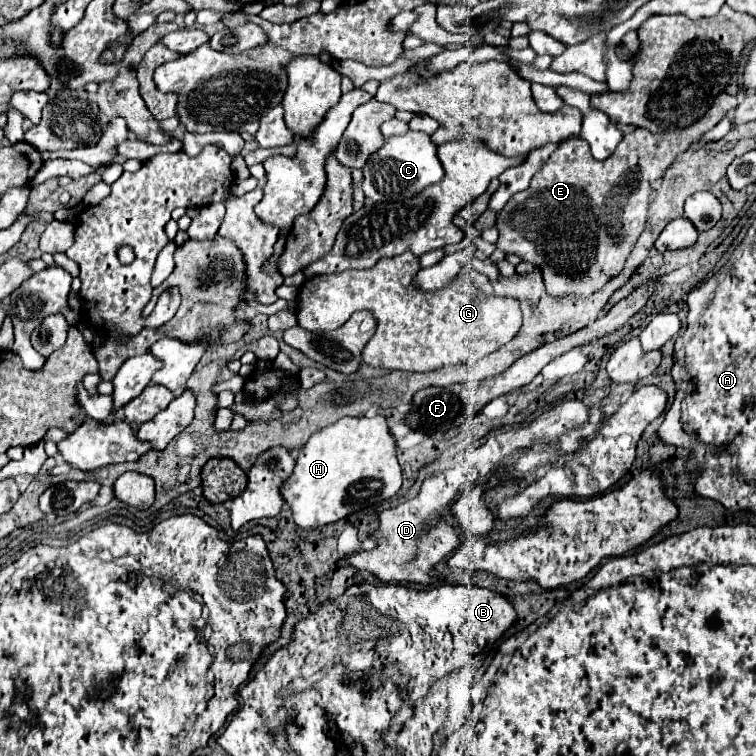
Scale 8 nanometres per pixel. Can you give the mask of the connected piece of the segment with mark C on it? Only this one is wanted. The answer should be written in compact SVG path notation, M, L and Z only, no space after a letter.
M406 132L404 136L392 136L384 140L384 146L370 156L370 162L364 166L362 190L366 198L374 202L396 202L416 196L426 186L432 186L444 178L444 168L438 158L438 146L426 132Z

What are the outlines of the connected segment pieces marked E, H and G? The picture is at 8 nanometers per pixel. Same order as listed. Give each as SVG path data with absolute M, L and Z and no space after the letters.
M720 94L714 100L710 114L706 114L702 122L696 122L686 130L652 134L645 128L636 128L632 134L623 136L614 154L608 156L606 160L596 160L590 154L588 142L584 142L582 138L572 136L562 140L558 148L550 154L542 170L532 178L530 188L514 194L506 202L506 206L498 212L496 228L500 236L498 236L496 248L502 250L504 254L518 254L524 262L530 262L536 268L540 268L550 296L554 298L570 296L572 300L592 296L614 276L618 276L618 272L624 268L626 258L630 256L640 232L644 230L648 208L650 208L650 196L654 192L652 184L664 176L664 172L672 166L678 154L686 152L694 144L694 140L698 140L702 134L712 130L726 116L726 112L736 104L738 104L736 96Z
M346 416L318 430L298 454L292 476L282 484L282 496L294 512L294 522L300 528L326 526L396 496L402 486L396 450L386 416Z
M402 254L380 258L376 266L366 270L314 276L306 280L298 292L298 326L310 332L336 330L354 312L372 310L378 318L378 328L366 344L362 360L368 366L410 372L428 372L458 362L474 364L510 342L520 330L522 314L518 302L512 298L488 302L482 290L460 276L440 292L420 292L412 286L412 278L418 270L418 258L414 254Z

